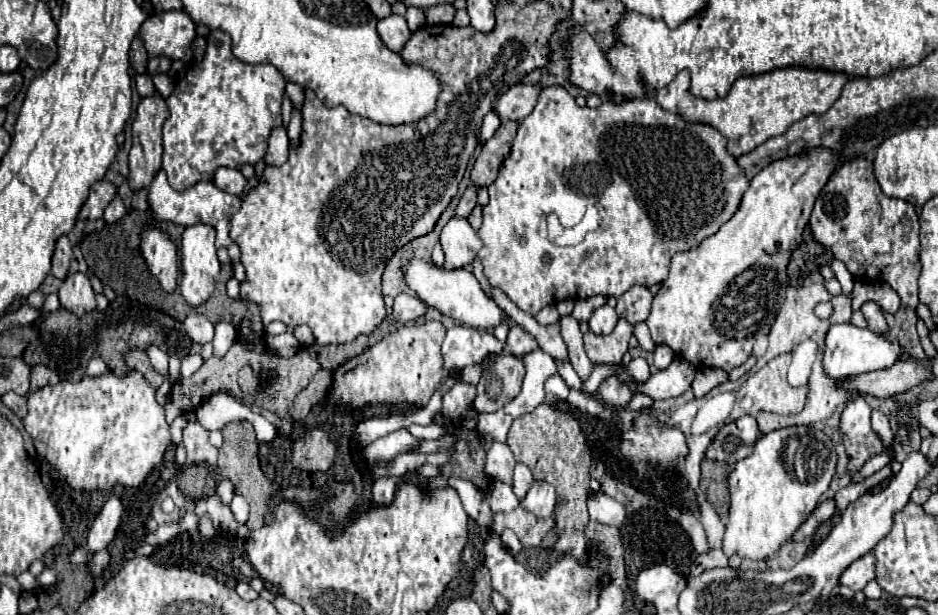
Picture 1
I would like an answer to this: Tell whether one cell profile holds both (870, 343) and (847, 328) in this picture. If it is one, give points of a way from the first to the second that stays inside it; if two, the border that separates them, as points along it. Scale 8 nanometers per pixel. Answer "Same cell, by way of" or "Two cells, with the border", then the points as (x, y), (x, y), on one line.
Same cell, by way of (853, 345)

